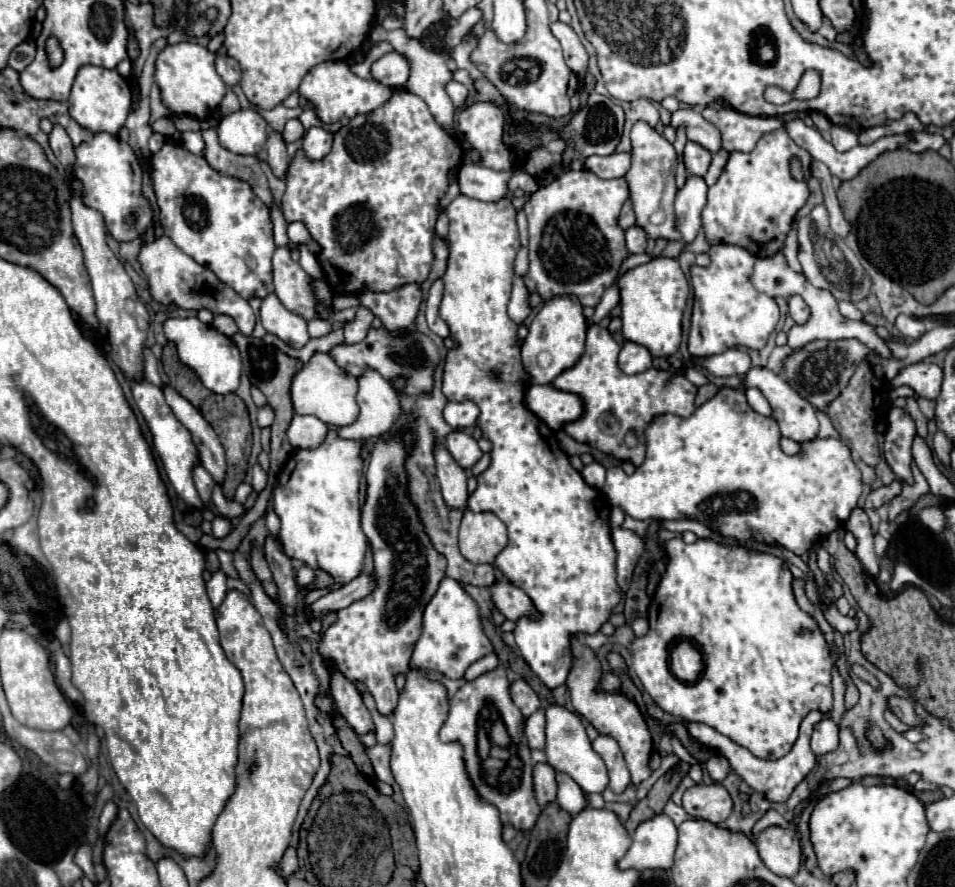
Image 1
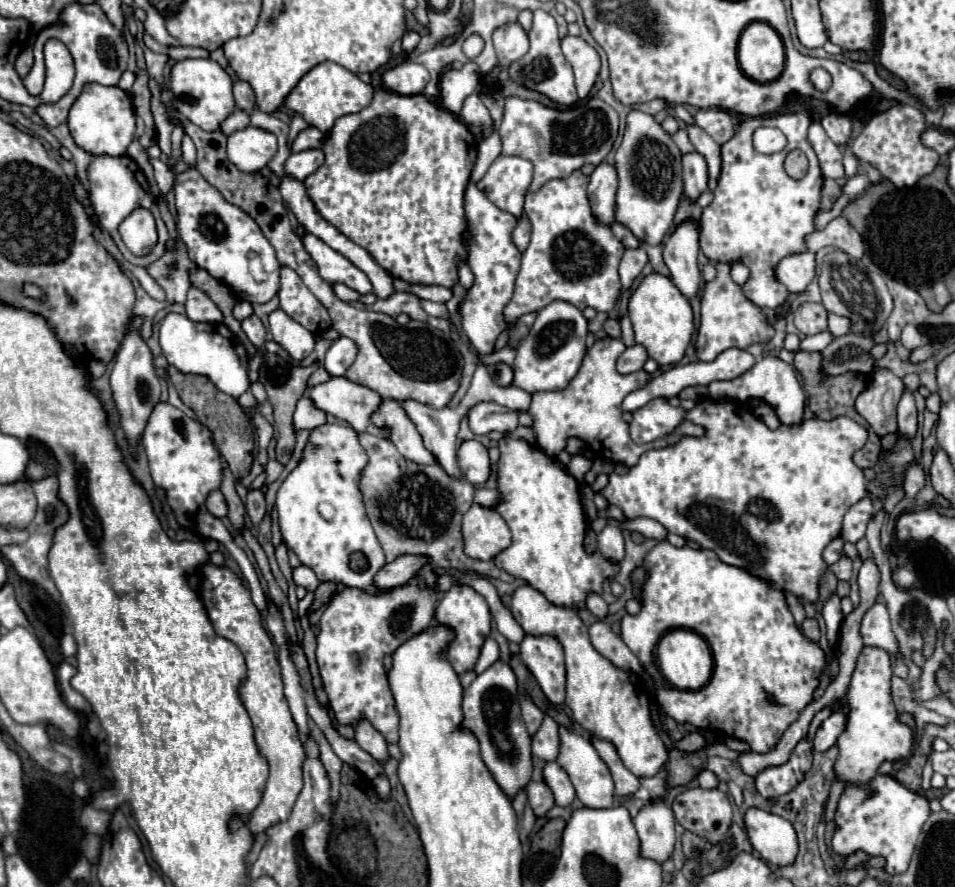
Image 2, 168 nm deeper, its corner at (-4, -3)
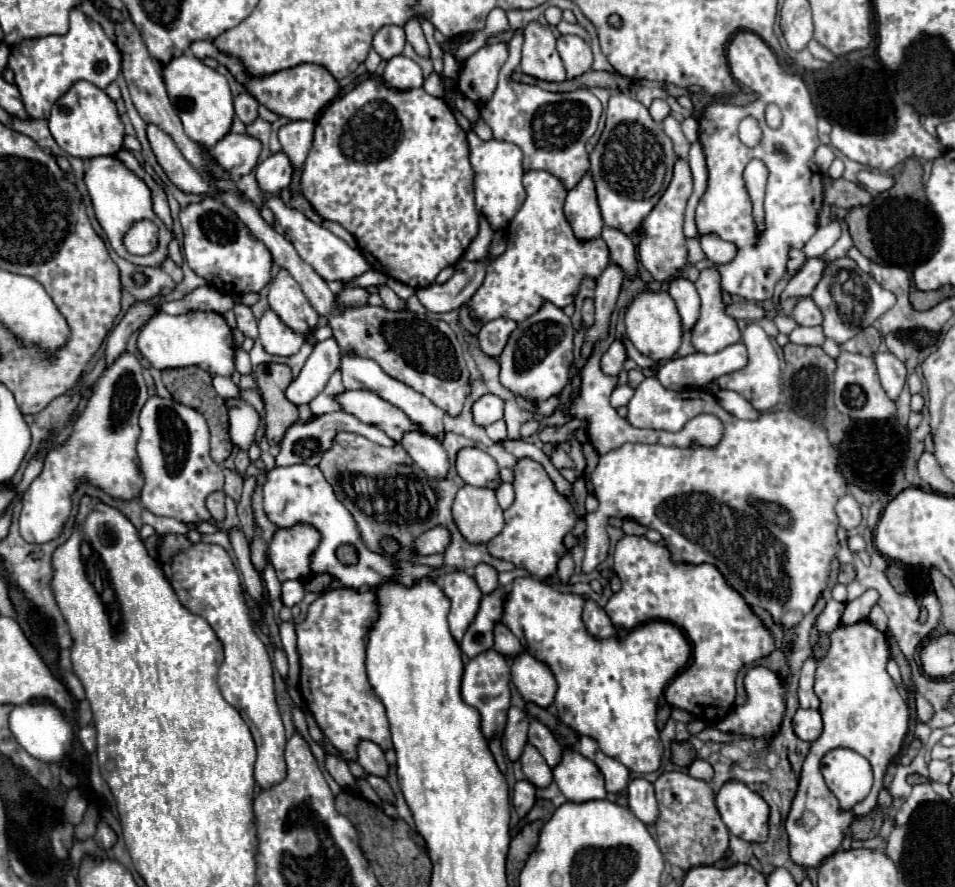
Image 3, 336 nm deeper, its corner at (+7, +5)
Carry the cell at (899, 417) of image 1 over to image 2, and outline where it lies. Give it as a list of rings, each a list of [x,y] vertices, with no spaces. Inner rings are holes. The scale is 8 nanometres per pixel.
[[[905,389],[901,395],[901,401],[897,405],[897,423],[899,423],[899,435],[913,437],[917,431],[917,409],[913,395]]]

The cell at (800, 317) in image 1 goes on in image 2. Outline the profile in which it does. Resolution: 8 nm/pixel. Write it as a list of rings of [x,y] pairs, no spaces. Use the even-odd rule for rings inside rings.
[[[801,303],[793,317],[795,327],[803,335],[817,335],[827,329],[827,309],[821,303]]]

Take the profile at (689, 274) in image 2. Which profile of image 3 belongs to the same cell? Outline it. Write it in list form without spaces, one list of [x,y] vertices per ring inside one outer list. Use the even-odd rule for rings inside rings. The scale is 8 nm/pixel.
[[[672,277],[668,293],[676,301],[678,313],[682,317],[682,327],[692,329],[700,311],[700,295],[696,291],[696,285],[688,277]]]

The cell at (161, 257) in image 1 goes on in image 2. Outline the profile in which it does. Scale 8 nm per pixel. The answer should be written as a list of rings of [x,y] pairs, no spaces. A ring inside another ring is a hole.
[[[251,315],[251,317],[247,317],[247,319],[243,321],[243,331],[247,333],[249,341],[251,341],[255,347],[263,347],[267,333],[265,333],[265,327],[263,327],[263,323],[261,323],[261,319],[259,319],[257,315]]]

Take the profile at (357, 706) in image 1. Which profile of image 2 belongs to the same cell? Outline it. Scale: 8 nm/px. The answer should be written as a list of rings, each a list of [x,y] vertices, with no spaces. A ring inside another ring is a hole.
[[[361,721],[357,727],[355,727],[355,741],[357,745],[367,751],[377,763],[385,763],[389,759],[389,753],[387,753],[387,741],[383,739],[383,735],[369,723],[369,721]]]

